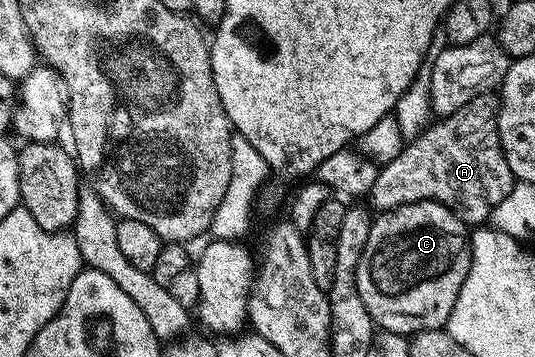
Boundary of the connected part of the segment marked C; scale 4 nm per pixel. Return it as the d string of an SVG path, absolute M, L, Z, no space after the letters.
M436 201L405 203L395 211L373 216L368 245L356 265L356 289L372 317L375 328L413 337L419 331L436 331L445 328L456 297L460 297L460 285L468 277L470 268L470 244L468 227L449 207Z

